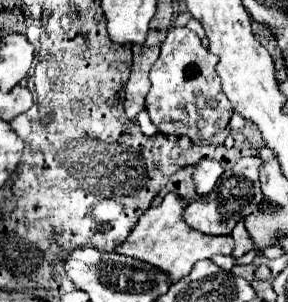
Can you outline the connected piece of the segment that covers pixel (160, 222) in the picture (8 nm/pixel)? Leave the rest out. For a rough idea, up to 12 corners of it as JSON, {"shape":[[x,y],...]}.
{"shape":[[168,192],[116,252],[168,272],[172,282],[234,238],[184,222],[186,198]]}

